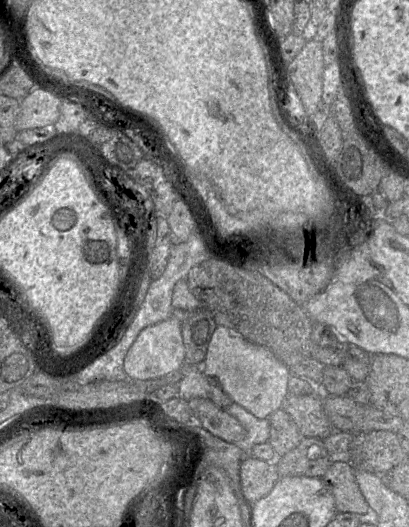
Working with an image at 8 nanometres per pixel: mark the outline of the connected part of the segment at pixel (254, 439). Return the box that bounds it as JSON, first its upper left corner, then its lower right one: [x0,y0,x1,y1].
[225,403,270,455]

